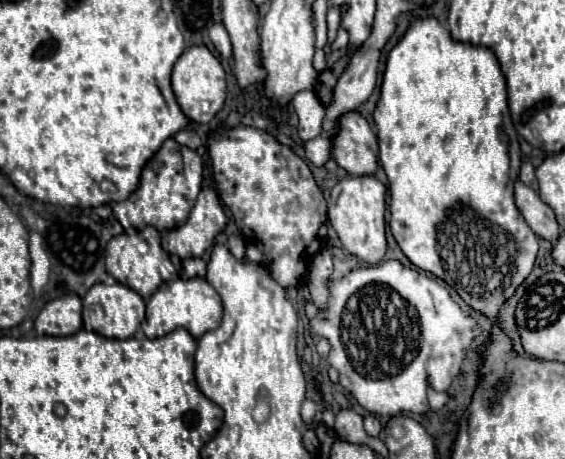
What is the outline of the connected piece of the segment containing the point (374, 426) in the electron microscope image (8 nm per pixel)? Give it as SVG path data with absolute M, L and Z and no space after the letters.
M368 413L368 415L364 417L364 427L366 427L368 435L374 435L374 437L378 437L380 431L382 431L382 423L380 423L380 419L378 419L376 415L372 415L372 413Z

